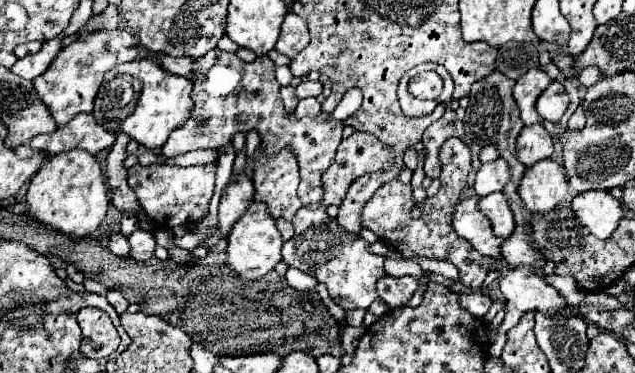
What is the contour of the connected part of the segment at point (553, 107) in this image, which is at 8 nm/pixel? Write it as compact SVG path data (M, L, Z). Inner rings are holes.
M551 81L549 87L543 91L543 95L539 95L535 107L537 107L537 113L543 119L547 119L551 123L559 123L567 105L569 105L569 97L567 97L567 91L565 91L563 83Z

